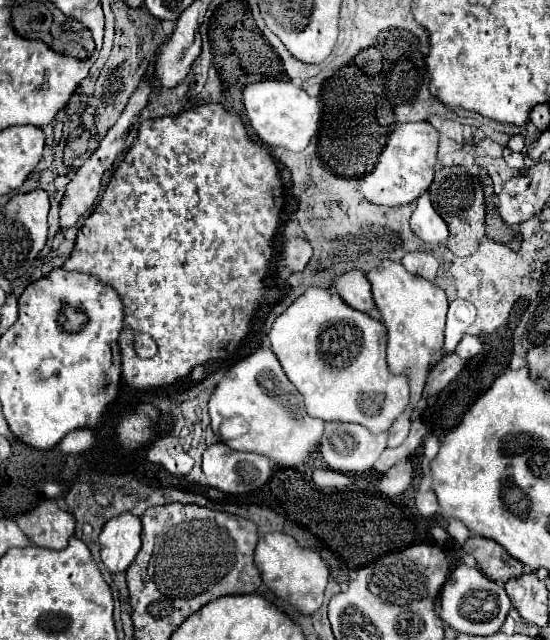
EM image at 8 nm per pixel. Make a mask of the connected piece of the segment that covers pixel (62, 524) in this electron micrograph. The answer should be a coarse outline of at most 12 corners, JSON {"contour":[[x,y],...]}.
{"contour":[[45,499],[17,525],[33,545],[63,549],[75,517]]}

